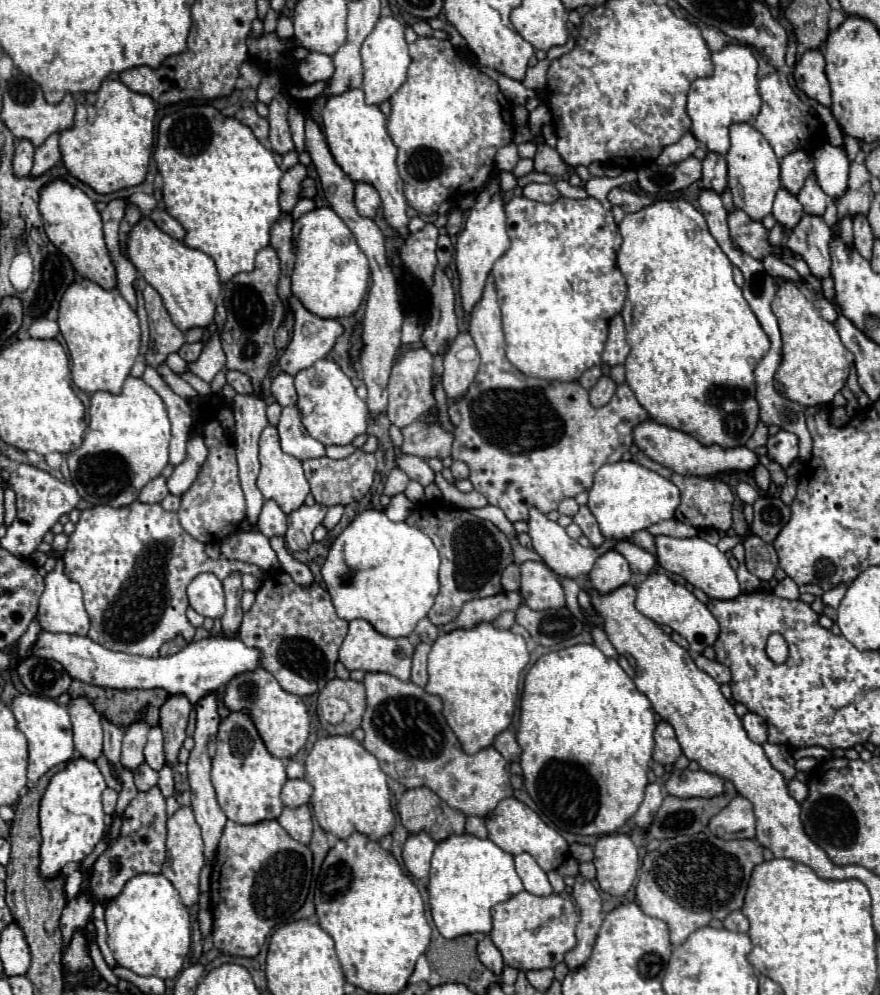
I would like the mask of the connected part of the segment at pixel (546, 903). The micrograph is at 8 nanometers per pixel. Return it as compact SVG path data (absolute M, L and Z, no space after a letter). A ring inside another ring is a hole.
M520 891L512 899L494 905L492 909L490 939L504 957L504 963L514 969L548 969L564 961L564 953L576 945L574 929L578 925L578 909L570 899L562 895L538 897L528 891Z

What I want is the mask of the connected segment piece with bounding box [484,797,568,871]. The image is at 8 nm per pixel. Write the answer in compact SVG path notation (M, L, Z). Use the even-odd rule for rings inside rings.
M514 797L502 799L498 803L498 807L494 811L490 811L490 815L486 815L484 821L488 827L490 841L494 841L498 847L502 847L510 855L530 853L544 871L556 869L564 861L564 855L568 857L568 843L564 841L564 837L559 831L555 827L546 825L538 817L536 811L532 811L530 807L526 807L524 803L520 803Z

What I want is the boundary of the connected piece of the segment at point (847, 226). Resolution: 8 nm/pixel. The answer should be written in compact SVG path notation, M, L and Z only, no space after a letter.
M844 217L840 221L840 239L844 241L846 247L852 247L852 219Z

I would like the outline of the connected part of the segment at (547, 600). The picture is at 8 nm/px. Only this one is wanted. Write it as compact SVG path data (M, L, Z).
M526 561L520 565L520 571L520 595L530 609L546 611L564 607L564 591L560 579L542 561Z

